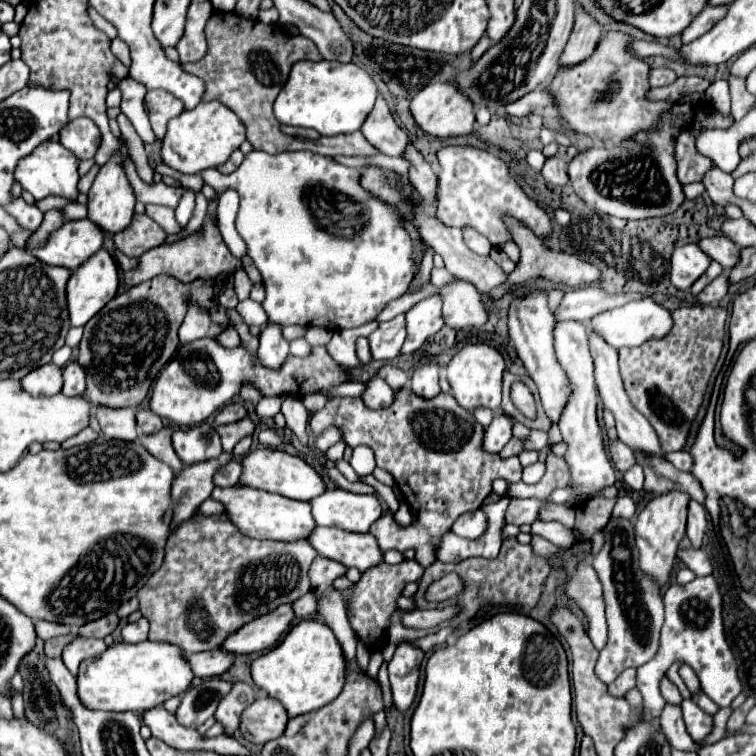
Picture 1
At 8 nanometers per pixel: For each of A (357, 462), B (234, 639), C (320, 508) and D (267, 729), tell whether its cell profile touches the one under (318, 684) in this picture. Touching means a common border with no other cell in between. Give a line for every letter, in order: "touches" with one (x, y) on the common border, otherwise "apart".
A: apart
B: touches (275, 644)
C: apart
D: touches (277, 701)

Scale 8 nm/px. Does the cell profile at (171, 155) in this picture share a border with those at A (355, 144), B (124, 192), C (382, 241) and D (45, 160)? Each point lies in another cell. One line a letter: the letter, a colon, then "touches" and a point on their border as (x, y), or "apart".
A: touches (231, 111)
B: apart
C: touches (208, 168)
D: apart

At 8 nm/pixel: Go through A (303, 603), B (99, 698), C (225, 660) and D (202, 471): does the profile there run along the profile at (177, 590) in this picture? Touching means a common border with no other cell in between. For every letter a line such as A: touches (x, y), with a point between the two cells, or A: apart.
A: touches (301, 596)
B: touches (168, 644)
C: touches (202, 651)
D: touches (181, 520)

